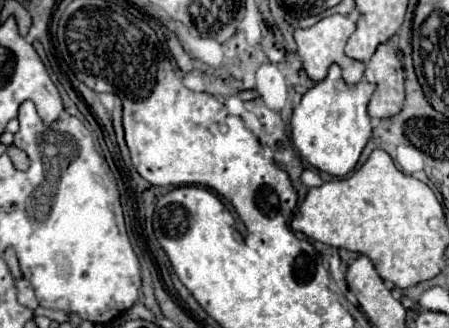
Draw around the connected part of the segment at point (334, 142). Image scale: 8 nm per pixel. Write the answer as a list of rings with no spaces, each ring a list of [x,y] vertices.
[[[331,65],[327,77],[303,95],[291,117],[291,137],[301,157],[319,171],[325,171],[333,177],[343,177],[353,171],[363,147],[371,139],[367,103],[373,91],[375,87],[371,87],[367,81],[347,85],[341,77],[339,65]]]

